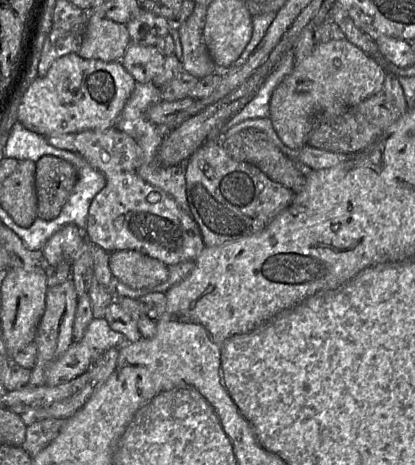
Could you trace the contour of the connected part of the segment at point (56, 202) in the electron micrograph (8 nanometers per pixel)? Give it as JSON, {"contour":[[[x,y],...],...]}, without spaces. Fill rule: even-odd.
{"contour":[[[43,156],[35,165],[37,217],[51,221],[67,202],[78,173],[71,163],[55,156]]]}

